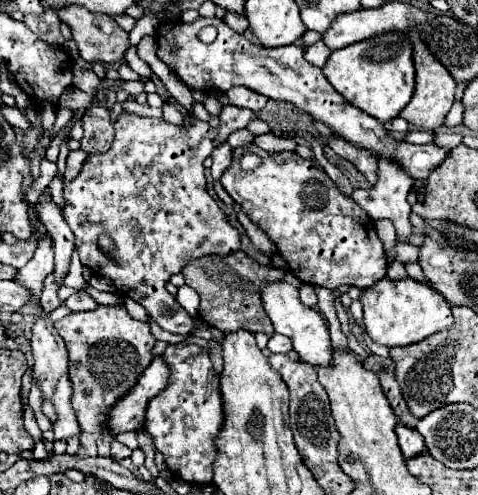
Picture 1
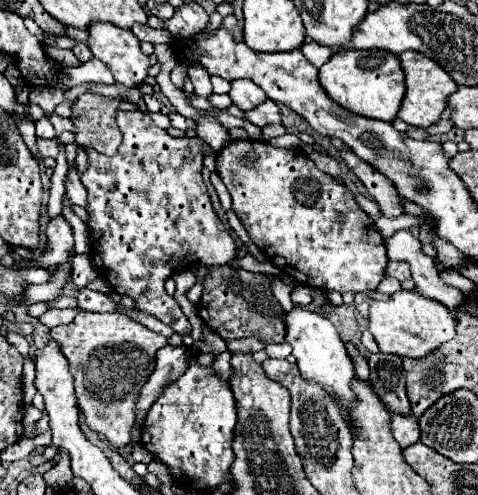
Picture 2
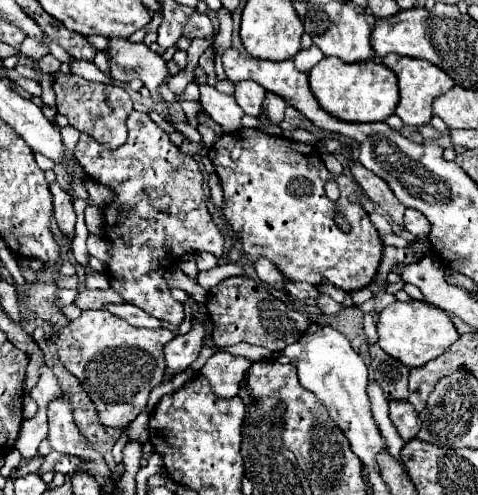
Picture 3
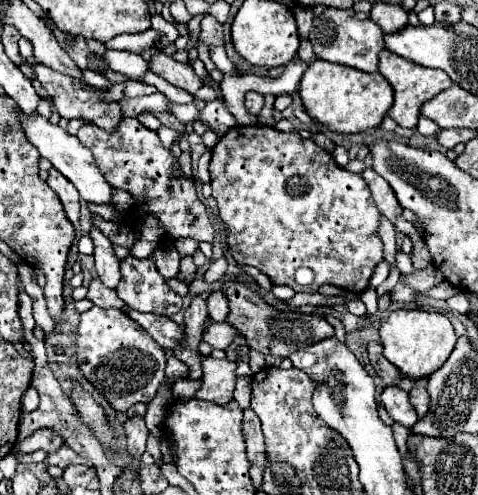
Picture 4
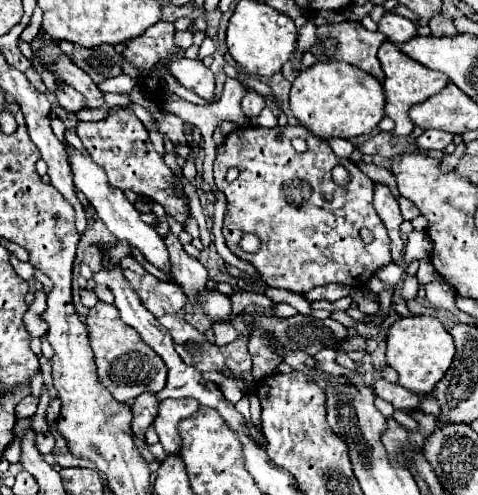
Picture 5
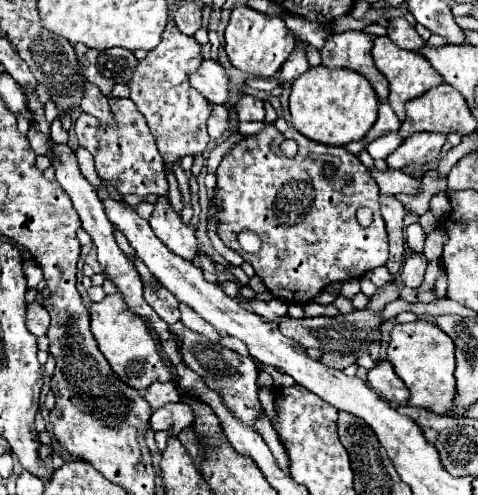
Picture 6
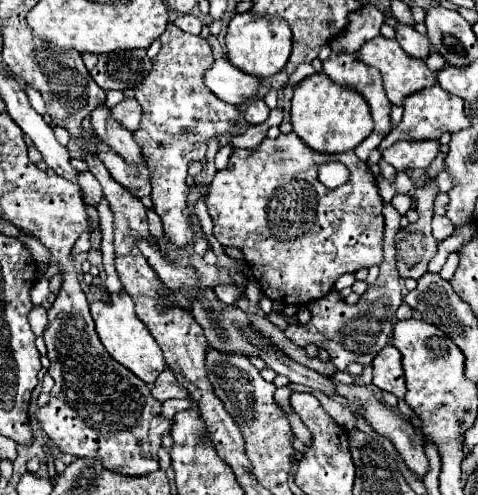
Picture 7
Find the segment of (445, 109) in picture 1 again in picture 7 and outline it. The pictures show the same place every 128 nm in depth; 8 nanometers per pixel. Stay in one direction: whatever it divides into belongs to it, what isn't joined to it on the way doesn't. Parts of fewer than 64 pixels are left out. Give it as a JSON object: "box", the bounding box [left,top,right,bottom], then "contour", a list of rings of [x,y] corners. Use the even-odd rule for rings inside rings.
{"box":[358,36,436,106],"contour":[[[376,36],[372,40],[368,40],[360,50],[358,50],[358,58],[364,60],[368,66],[374,66],[382,72],[382,78],[384,78],[384,90],[388,94],[388,100],[396,106],[402,106],[402,100],[408,96],[408,94],[414,94],[422,88],[428,88],[428,86],[434,86],[436,84],[436,74],[426,66],[424,60],[420,58],[412,58],[408,56],[400,44],[396,40],[388,40],[384,36]]]}

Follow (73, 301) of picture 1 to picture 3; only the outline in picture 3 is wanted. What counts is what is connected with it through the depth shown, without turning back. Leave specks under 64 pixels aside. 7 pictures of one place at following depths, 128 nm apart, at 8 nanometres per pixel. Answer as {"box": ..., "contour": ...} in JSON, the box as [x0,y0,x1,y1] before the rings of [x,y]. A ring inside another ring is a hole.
{"box":[106,304,160,328],"contour":[[[106,304],[106,310],[112,312],[114,316],[130,322],[132,326],[140,328],[160,328],[160,320],[148,316],[144,310],[132,306],[132,304]]]}

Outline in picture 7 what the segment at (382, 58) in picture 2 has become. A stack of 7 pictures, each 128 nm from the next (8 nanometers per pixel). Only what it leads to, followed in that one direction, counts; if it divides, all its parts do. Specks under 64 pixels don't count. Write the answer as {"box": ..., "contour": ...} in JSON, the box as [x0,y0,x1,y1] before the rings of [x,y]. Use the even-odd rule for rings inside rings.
{"box":[292,72,374,154],"contour":[[[316,72],[294,86],[292,96],[292,118],[294,132],[314,150],[338,154],[354,150],[374,128],[370,106],[360,92],[348,86],[340,86],[324,72]]]}

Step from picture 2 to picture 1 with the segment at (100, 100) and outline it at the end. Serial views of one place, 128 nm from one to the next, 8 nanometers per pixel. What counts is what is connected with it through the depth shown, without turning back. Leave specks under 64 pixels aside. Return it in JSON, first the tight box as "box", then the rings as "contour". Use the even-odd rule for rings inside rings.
{"box":[80,106,114,154],"contour":[[[96,106],[96,116],[84,114],[82,126],[84,126],[84,138],[80,140],[80,144],[86,154],[100,154],[112,146],[114,126],[104,106]]]}

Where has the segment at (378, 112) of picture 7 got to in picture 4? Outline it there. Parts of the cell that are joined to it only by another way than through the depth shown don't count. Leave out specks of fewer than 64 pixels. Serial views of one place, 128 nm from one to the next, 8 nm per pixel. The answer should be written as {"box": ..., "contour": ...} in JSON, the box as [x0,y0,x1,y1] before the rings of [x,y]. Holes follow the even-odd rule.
{"box":[310,6,384,72],"contour":[[[328,6],[320,16],[314,18],[314,24],[310,30],[310,42],[314,46],[316,58],[320,60],[344,64],[364,72],[376,72],[378,52],[384,50],[384,32],[370,18],[358,20],[352,10],[340,10],[340,8]]]}

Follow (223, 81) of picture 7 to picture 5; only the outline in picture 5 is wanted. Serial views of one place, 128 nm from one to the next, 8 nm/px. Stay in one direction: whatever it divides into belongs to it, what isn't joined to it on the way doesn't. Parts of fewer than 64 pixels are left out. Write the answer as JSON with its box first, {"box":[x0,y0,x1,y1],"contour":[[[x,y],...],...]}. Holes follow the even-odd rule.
{"box":[168,58,214,98],"contour":[[[180,58],[172,60],[172,64],[168,64],[168,70],[184,88],[196,92],[200,98],[214,98],[214,74],[202,62]]]}

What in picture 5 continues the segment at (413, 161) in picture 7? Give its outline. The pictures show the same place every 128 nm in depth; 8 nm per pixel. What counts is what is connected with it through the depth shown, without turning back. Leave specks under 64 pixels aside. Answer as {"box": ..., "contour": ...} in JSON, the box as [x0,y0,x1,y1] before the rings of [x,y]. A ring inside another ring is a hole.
{"box":[416,130,454,150],"contour":[[[426,130],[416,142],[420,150],[444,150],[452,142],[454,134],[444,132],[444,130]]]}

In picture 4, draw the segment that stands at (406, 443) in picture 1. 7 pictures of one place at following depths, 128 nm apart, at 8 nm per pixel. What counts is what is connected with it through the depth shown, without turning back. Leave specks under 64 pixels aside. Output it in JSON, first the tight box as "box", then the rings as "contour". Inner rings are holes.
{"box":[380,386,418,428],"contour":[[[396,386],[384,388],[384,392],[380,394],[380,402],[388,410],[388,414],[394,418],[394,422],[402,424],[404,428],[412,428],[418,422],[416,410],[412,408],[408,394],[402,388],[396,388]]]}

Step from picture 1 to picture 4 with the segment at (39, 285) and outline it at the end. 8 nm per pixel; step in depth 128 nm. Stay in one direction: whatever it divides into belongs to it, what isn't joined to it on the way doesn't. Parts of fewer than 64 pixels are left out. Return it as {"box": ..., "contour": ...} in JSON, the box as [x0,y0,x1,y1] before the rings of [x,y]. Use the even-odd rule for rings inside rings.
{"box":[48,170,80,224],"contour":[[[50,170],[48,186],[58,194],[68,220],[72,224],[78,224],[78,218],[80,218],[80,196],[78,196],[76,188],[72,188],[72,184],[56,170]]]}

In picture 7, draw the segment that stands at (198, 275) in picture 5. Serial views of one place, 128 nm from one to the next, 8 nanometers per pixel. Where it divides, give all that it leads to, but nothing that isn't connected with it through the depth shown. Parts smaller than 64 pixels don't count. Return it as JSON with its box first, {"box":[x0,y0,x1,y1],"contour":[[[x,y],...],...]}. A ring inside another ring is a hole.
{"box":[134,24,240,248],"contour":[[[168,24],[166,32],[158,38],[162,48],[152,58],[152,72],[134,88],[134,98],[142,106],[142,122],[134,138],[148,160],[152,172],[152,202],[156,214],[162,218],[164,238],[176,248],[192,244],[194,228],[190,208],[186,204],[188,164],[206,158],[206,142],[212,136],[222,136],[234,128],[240,110],[232,104],[218,100],[204,86],[204,72],[212,66],[214,56],[210,44],[202,36],[182,32],[178,26]]]}

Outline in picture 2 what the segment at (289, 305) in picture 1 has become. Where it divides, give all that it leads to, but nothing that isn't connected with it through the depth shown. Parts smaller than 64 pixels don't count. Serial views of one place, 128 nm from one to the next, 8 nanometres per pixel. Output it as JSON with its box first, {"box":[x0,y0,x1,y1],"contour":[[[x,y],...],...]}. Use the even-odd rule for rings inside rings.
{"box":[282,306,356,400],"contour":[[[294,306],[290,312],[284,312],[282,320],[286,324],[286,342],[292,346],[292,354],[296,356],[300,374],[308,380],[322,384],[322,388],[330,396],[354,400],[356,396],[350,388],[350,382],[354,380],[354,364],[344,348],[344,342],[340,340],[334,324],[328,318],[324,318],[320,312],[300,308],[300,306]]]}

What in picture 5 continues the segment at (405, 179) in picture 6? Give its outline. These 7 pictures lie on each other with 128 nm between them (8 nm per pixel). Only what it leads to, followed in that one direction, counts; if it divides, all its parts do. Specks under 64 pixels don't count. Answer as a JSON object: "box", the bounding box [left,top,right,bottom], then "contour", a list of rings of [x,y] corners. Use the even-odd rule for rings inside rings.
{"box":[358,162,399,196],"contour":[[[358,162],[358,168],[374,182],[382,182],[386,186],[392,188],[392,194],[399,196],[398,190],[396,190],[396,182],[394,182],[394,176],[390,174],[390,170],[386,168],[380,168],[380,166],[374,166],[374,164],[366,164],[366,162]]]}

